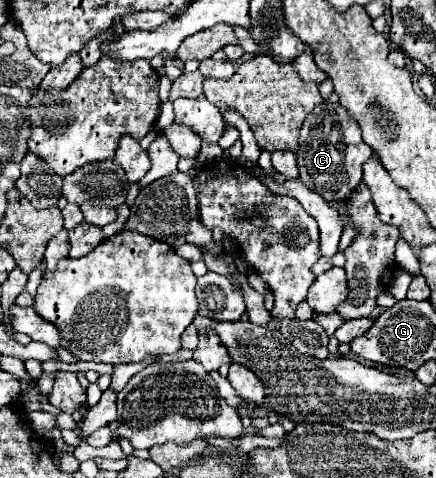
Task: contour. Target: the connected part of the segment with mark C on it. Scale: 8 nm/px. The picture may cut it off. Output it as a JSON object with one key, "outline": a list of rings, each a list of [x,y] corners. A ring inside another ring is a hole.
{"outline":[[[324,101],[320,109],[314,111],[304,121],[304,127],[298,135],[298,179],[322,195],[328,203],[346,203],[352,195],[352,191],[362,181],[362,165],[372,155],[372,149],[362,141],[362,131],[356,121],[350,119],[348,111],[340,103]]]}

